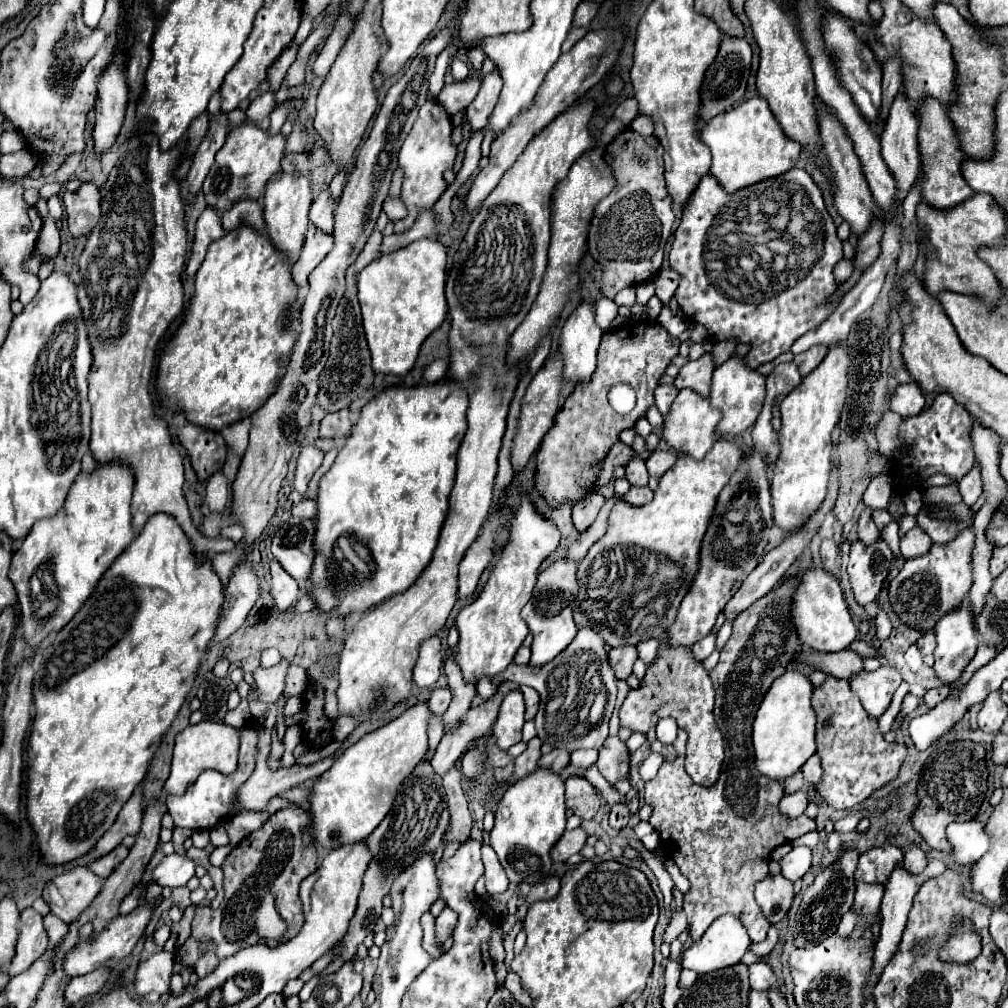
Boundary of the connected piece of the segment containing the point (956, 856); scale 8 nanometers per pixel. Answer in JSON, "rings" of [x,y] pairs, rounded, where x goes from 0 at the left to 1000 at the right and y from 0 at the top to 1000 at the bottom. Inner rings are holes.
{"rings":[[[968,813],[958,816],[942,816],[938,832],[942,834],[944,854],[948,858],[964,858],[982,840],[982,832],[978,830],[974,816]]]}

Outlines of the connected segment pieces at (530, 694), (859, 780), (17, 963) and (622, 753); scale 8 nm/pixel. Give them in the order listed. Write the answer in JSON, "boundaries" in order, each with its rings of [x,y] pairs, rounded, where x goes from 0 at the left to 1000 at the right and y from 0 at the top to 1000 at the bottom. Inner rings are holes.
{"boundaries":[[[[518,680],[516,686],[520,688],[520,697],[522,697],[522,715],[526,715],[526,713],[530,713],[532,705],[534,705],[534,688],[532,688],[532,684],[522,682],[522,680]]],[[[821,670],[819,676],[808,684],[806,699],[812,709],[810,749],[817,763],[808,787],[827,803],[845,803],[891,769],[899,741],[877,735],[869,713],[857,705],[841,676]]],[[[32,900],[24,902],[20,908],[20,930],[16,938],[16,947],[8,957],[8,965],[14,969],[26,963],[36,951],[40,951],[48,941],[46,922],[42,918],[42,908]]],[[[605,729],[593,745],[593,765],[605,777],[621,771],[625,761],[625,745],[613,729]]]]}

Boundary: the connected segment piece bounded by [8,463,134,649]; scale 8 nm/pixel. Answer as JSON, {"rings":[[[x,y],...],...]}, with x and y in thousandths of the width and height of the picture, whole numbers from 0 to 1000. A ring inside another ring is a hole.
{"rings":[[[121,459],[99,461],[89,471],[79,469],[75,479],[69,483],[62,509],[58,509],[56,513],[38,515],[30,531],[24,535],[22,543],[14,549],[8,572],[18,590],[22,634],[26,636],[28,642],[36,644],[48,630],[60,626],[79,606],[85,594],[93,588],[97,576],[111,561],[111,557],[133,537],[131,511],[129,511],[129,495],[131,495],[131,483],[133,483],[131,479],[133,479],[133,471],[129,469],[127,461],[121,461]]]}

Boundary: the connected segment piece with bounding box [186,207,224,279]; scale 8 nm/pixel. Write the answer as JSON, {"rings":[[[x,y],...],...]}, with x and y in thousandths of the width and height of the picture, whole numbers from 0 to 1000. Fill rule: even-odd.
{"rings":[[[206,205],[206,207],[198,213],[198,217],[194,219],[194,233],[192,233],[188,257],[187,257],[187,263],[185,263],[185,273],[187,273],[188,277],[192,277],[196,265],[200,263],[206,243],[208,243],[210,239],[218,237],[220,233],[222,233],[222,227],[220,227],[220,221],[218,221],[218,213],[216,213],[212,207]]]}

